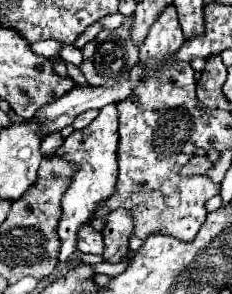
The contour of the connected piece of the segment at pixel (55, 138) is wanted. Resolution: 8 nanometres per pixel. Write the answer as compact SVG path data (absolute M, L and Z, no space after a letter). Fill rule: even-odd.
M62 132L48 134L48 136L44 138L44 142L42 142L42 154L54 154L62 142L64 142L64 136L62 136Z

